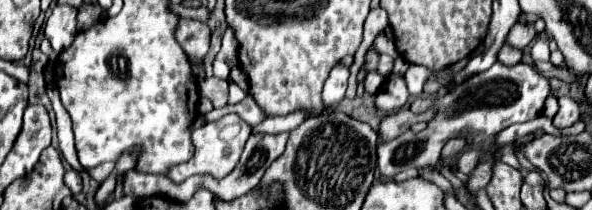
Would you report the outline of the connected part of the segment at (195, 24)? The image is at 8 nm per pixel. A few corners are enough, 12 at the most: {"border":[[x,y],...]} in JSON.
{"border":[[181,17],[175,37],[191,61],[209,51],[209,27]]}

